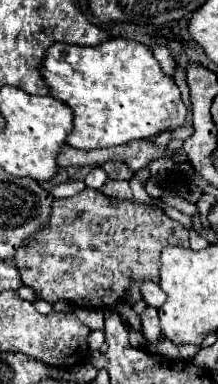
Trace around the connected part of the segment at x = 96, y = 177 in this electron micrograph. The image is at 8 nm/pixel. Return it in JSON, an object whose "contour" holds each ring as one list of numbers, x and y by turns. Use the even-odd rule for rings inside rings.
{"contour":[[94,166,94,168,90,170,90,174,84,178,86,186,88,186,88,188,94,188,94,190,100,190,100,188,106,184,106,180,108,180,108,174,106,174,104,168,100,168,100,166]]}

